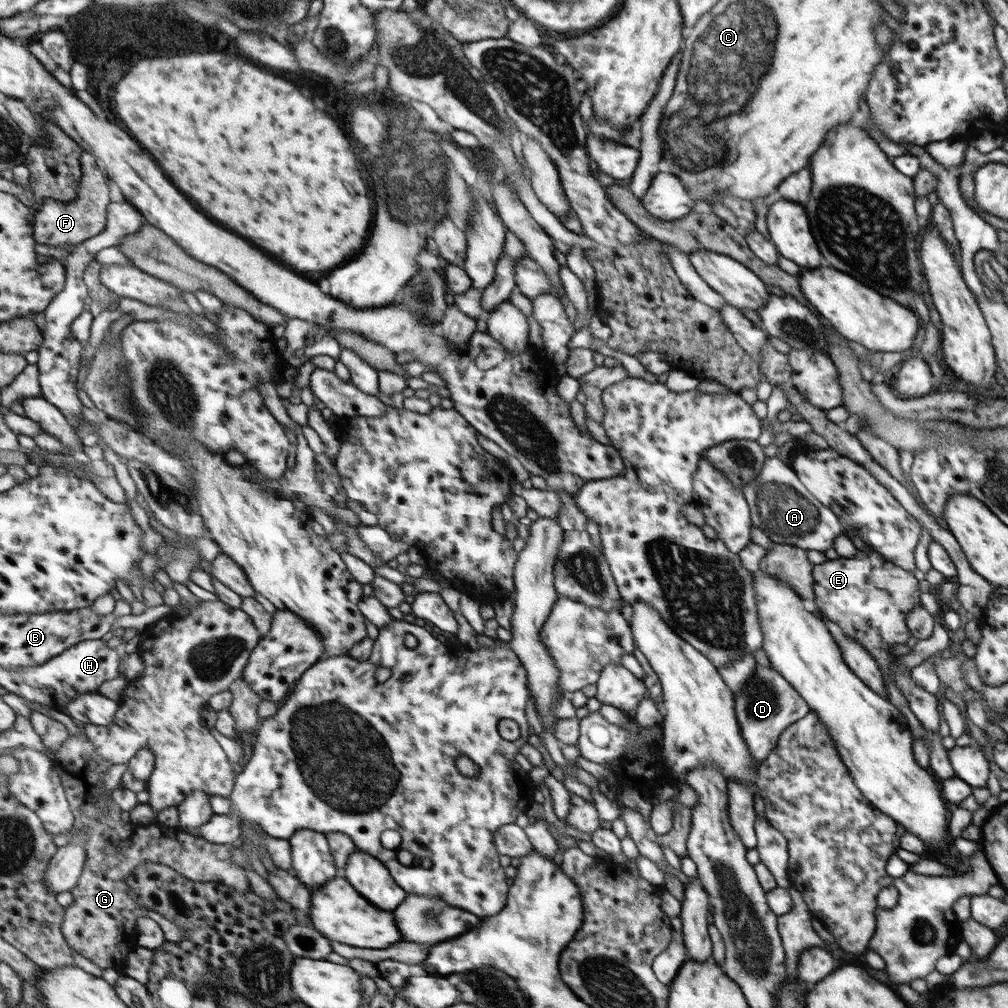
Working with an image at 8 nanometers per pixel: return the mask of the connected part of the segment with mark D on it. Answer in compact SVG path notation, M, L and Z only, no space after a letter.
M757 664L754 676L735 694L735 710L739 725L742 727L743 739L747 749L757 762L762 762L776 746L781 732L792 722L804 718L810 707L793 689L793 686L771 665L763 667Z

